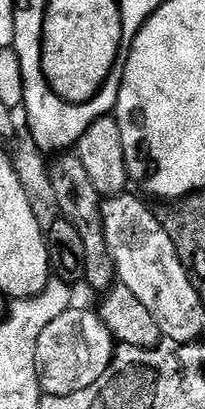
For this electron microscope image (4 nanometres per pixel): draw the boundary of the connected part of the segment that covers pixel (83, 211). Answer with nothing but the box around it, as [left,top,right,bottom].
[48,151,117,291]

